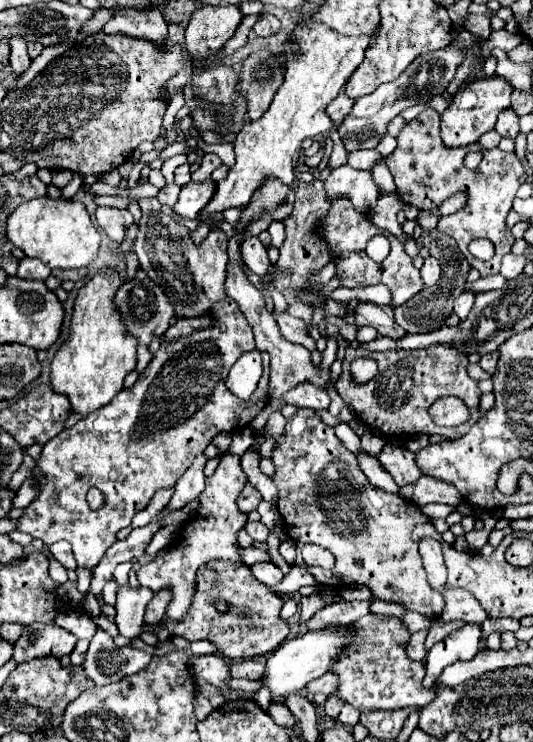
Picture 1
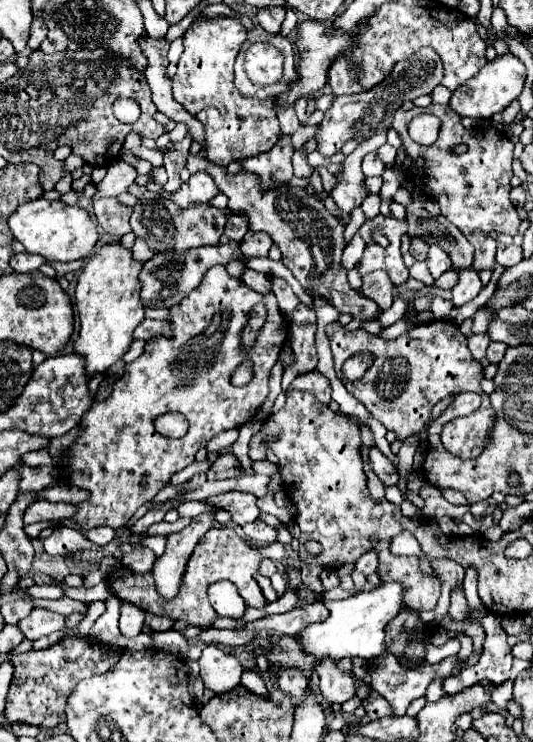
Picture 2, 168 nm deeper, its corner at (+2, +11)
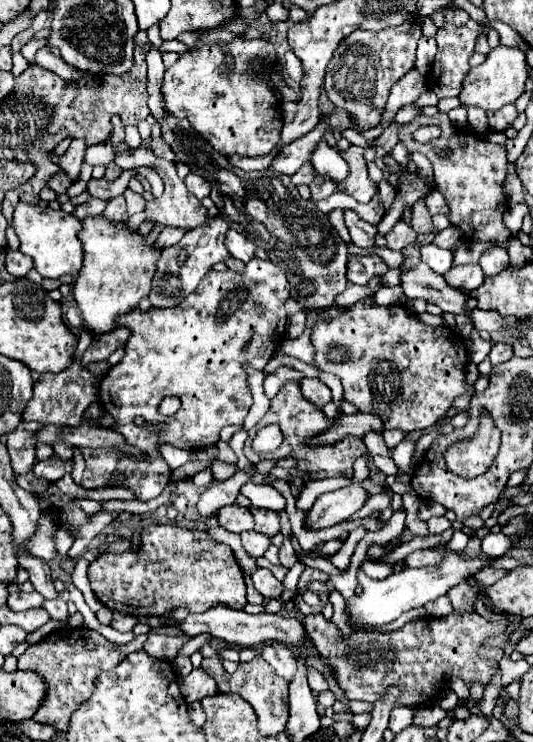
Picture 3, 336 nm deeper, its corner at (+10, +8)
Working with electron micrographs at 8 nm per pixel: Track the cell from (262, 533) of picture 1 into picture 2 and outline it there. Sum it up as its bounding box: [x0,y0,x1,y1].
[243,519,277,545]

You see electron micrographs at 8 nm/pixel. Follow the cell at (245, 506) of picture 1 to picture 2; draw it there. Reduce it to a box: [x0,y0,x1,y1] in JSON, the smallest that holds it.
[205,491,259,525]

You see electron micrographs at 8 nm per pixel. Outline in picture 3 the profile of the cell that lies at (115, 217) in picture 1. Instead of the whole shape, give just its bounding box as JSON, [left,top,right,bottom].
[103,200,127,222]

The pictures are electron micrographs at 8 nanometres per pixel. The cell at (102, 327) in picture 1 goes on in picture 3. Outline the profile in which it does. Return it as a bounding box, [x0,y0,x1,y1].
[73,216,161,338]

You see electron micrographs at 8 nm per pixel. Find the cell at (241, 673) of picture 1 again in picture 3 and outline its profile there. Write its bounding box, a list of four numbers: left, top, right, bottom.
[309,668,329,694]

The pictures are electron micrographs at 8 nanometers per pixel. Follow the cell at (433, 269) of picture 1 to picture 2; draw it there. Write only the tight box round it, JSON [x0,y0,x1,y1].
[425,245,451,279]

